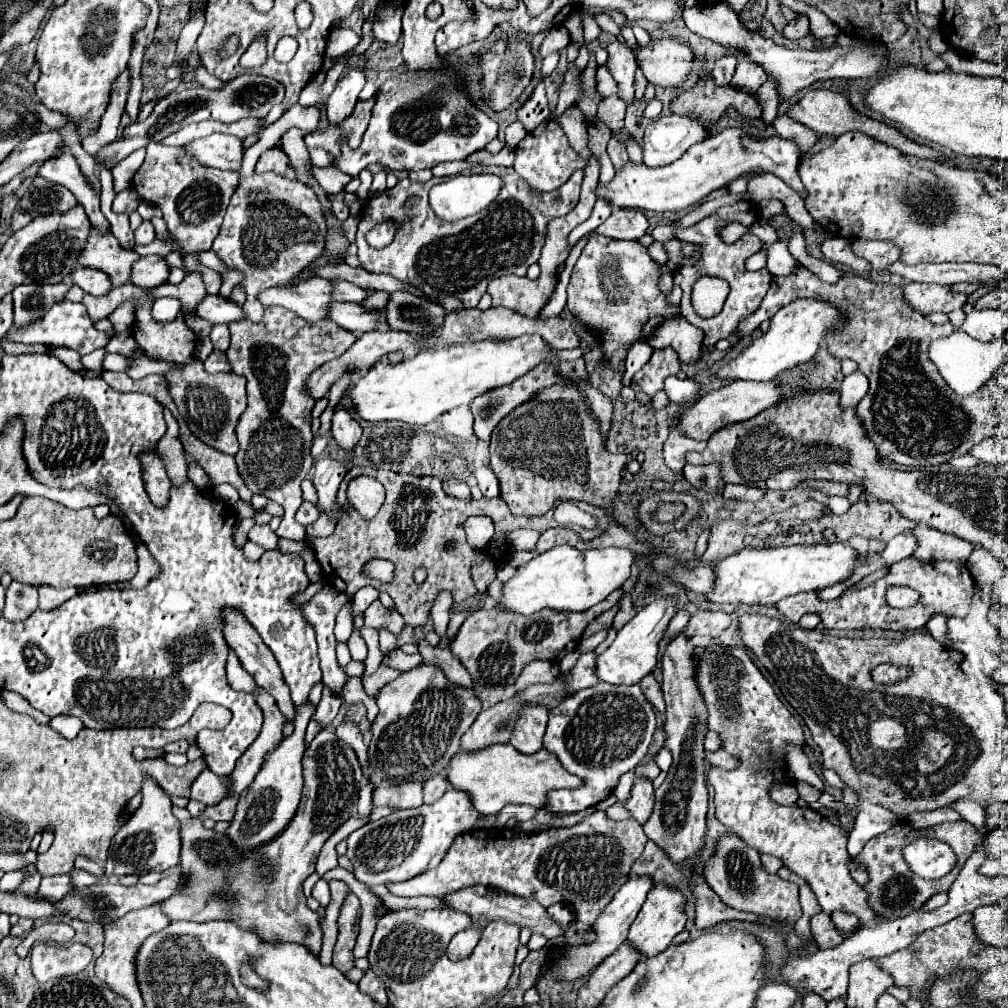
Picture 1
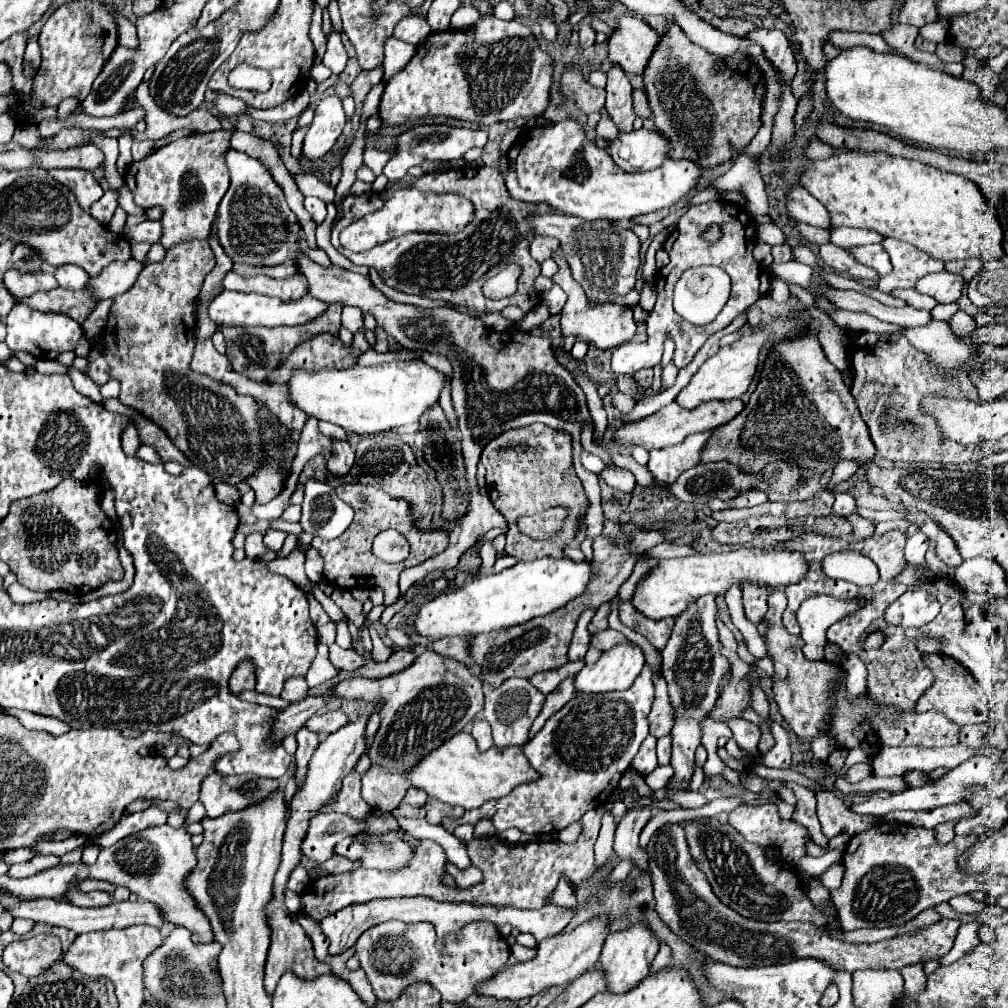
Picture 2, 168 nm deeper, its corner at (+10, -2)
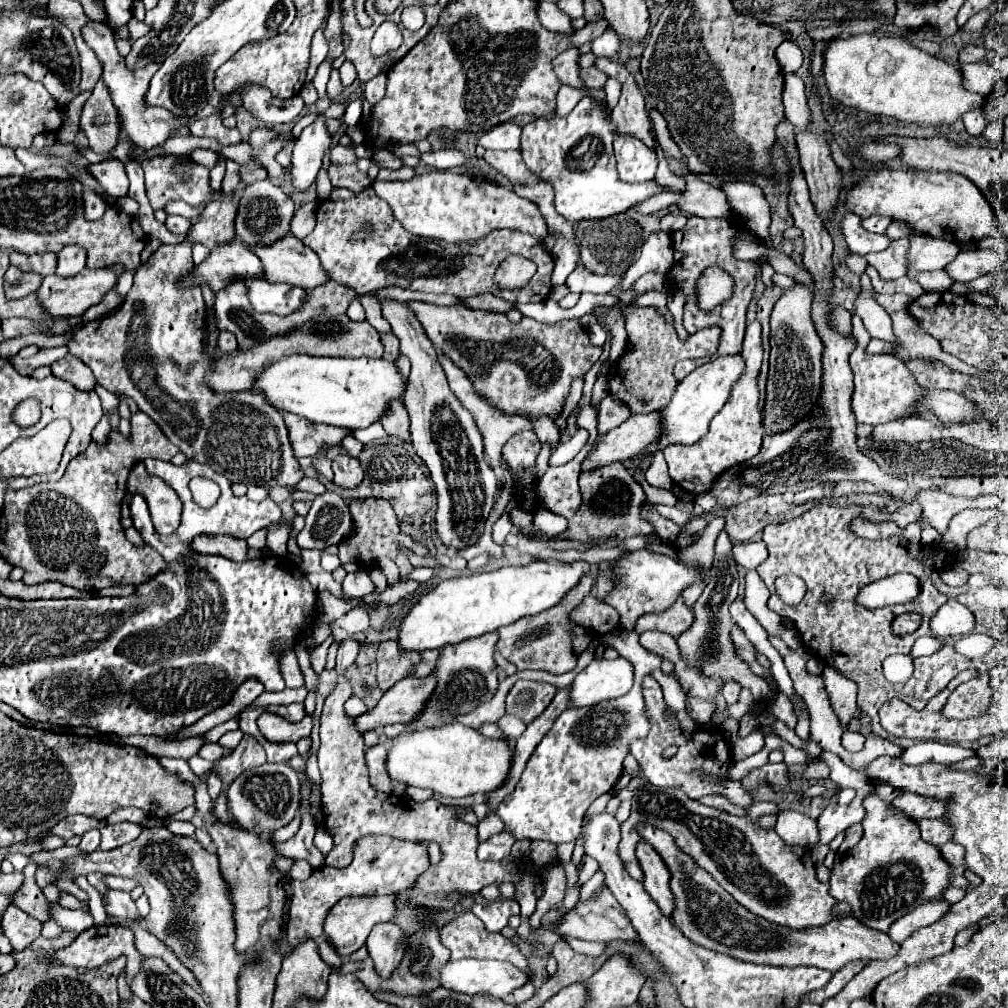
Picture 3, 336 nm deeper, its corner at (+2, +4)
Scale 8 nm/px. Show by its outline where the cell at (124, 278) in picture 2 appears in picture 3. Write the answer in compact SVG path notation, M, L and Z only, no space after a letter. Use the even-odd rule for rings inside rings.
M107 267L107 269L83 269L81 273L73 275L73 277L61 277L61 275L49 275L45 277L43 285L37 289L37 301L41 305L41 309L51 315L51 317L77 317L83 315L91 305L97 305L109 289L113 289L113 285L117 283L119 275L121 275L121 267Z

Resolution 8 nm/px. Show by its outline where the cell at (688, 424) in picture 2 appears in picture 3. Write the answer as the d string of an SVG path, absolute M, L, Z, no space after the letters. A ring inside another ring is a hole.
M657 411L633 415L599 439L595 451L581 463L581 471L593 471L615 461L627 461L653 443L657 435L661 435L661 415Z

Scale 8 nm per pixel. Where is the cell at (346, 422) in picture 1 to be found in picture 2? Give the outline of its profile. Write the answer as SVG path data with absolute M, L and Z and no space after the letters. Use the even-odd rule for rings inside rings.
M331 437L331 457L327 459L327 469L333 475L345 475L353 467L355 451L347 441Z

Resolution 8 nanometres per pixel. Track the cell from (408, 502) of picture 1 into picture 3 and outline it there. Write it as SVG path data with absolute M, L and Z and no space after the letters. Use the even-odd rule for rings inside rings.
M383 499L353 501L351 503L351 515L353 515L355 525L357 525L357 535L345 539L339 545L339 559L341 559L341 563L357 561L357 563L361 563L365 567L371 567L379 557L391 557L399 565L401 577L405 577L407 573L411 573L413 567L411 567L407 555L403 553L403 549L409 549L415 555L429 555L429 551L427 551L425 545L421 545L419 541L415 541L409 535L403 535L399 531L399 523L397 523L395 511L393 511L393 507L387 501L383 501Z

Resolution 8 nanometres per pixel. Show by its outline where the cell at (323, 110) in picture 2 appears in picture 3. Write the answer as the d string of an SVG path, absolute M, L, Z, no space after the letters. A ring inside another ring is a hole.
M319 117L313 125L301 131L293 145L291 159L291 185L297 193L307 191L323 165L323 155L331 145L331 135L325 129L325 119Z

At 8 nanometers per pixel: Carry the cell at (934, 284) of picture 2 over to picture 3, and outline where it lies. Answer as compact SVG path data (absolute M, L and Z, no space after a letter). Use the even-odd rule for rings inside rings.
M969 249L961 251L955 261L947 265L947 273L959 281L959 283L969 283L997 267L1001 267L1007 261L1007 249Z

